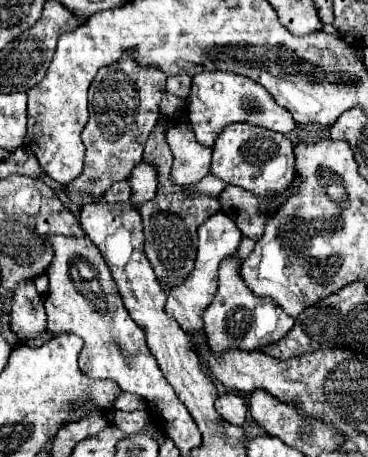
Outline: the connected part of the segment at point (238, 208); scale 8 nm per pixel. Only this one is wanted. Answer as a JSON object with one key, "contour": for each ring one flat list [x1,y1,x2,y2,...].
{"contour":[[227,185,223,195,219,195,219,203,221,211,231,215,231,219,243,235,251,237,253,241,257,241,259,235,263,235,263,223,267,221,267,215,259,211,259,199,255,199,255,195,239,187]]}

